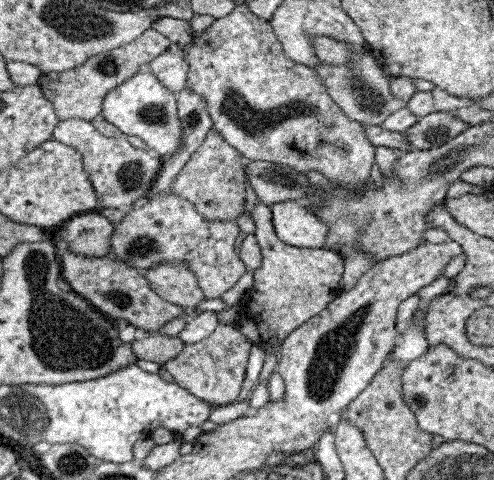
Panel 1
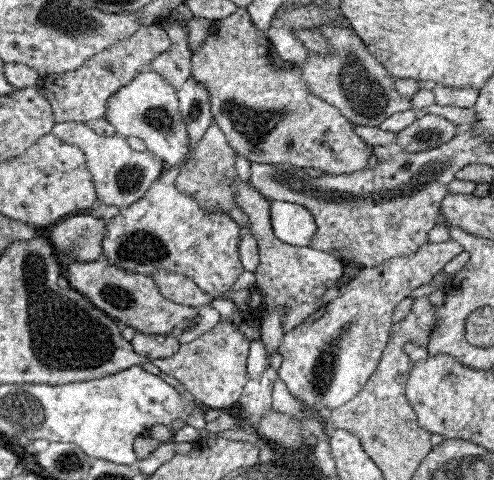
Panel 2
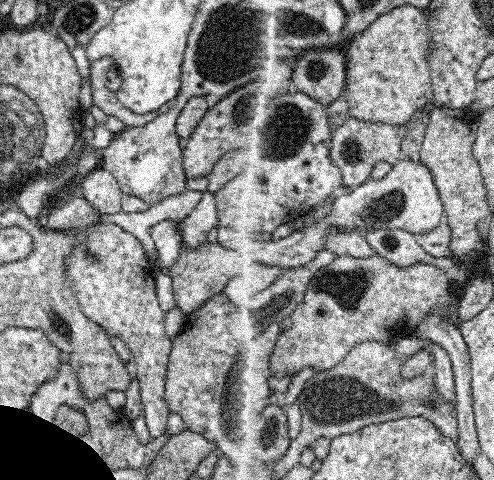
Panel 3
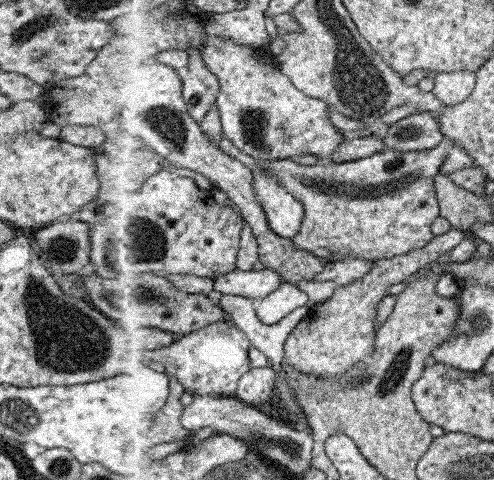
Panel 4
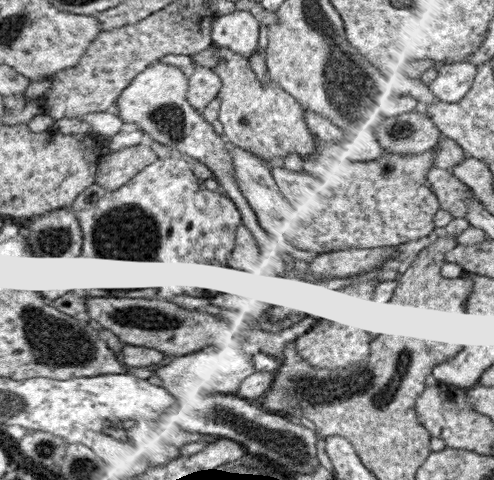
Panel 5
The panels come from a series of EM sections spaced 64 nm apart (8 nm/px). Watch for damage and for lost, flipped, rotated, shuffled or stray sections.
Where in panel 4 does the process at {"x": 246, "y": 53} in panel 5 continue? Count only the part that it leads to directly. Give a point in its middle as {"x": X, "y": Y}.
{"x": 246, "y": 27}

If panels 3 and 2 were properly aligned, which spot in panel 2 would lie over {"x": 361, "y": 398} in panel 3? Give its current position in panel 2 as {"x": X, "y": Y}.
{"x": 349, "y": 69}

